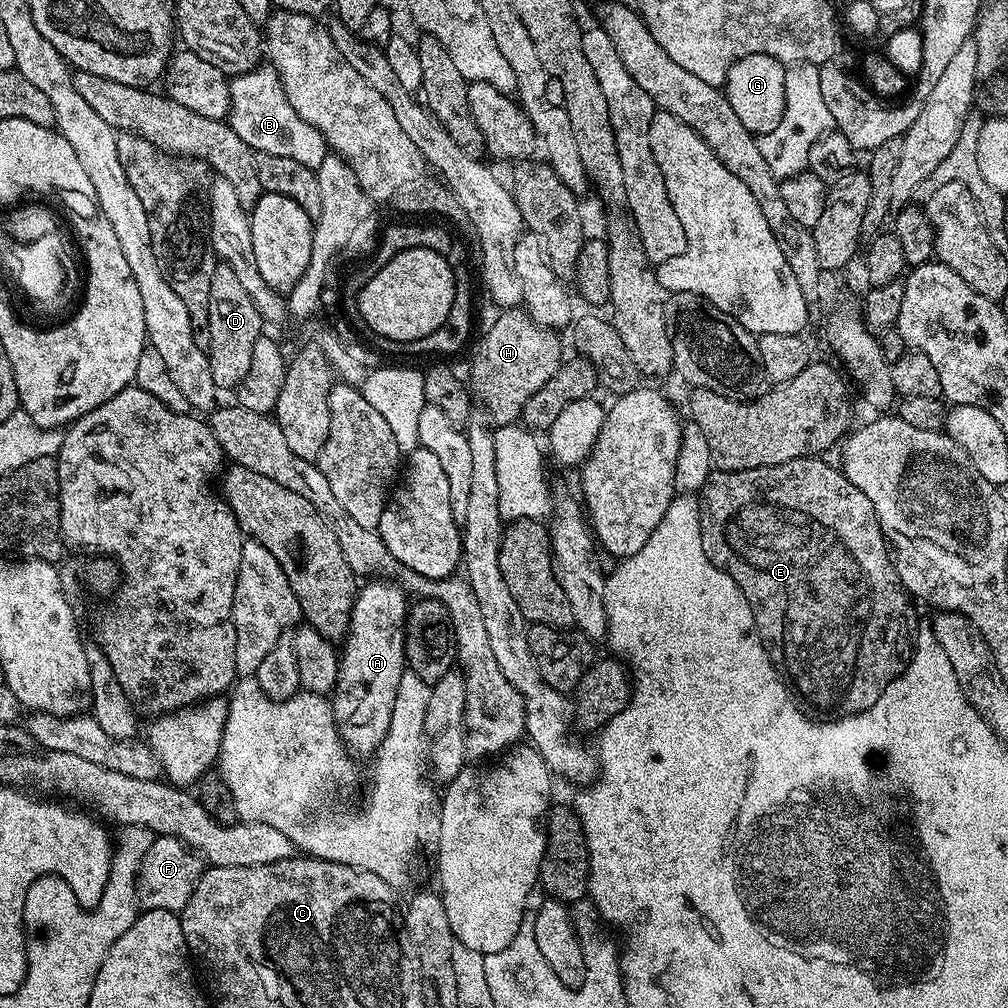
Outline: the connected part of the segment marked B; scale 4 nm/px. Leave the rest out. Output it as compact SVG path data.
M258 66L252 72L243 72L240 76L231 77L232 108L226 122L250 146L255 153L277 155L281 158L292 158L306 167L316 169L330 154L326 138L306 118L302 118L290 106L286 90L280 81L280 73L271 66Z

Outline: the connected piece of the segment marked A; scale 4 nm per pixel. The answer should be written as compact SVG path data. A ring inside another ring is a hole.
M376 578L365 584L368 585L365 588L363 585L356 594L352 621L348 624L348 634L340 652L340 677L336 679L336 686L330 693L330 699L332 713L345 749L349 753L357 752L358 755L368 758L375 753L382 738L386 738L386 730L390 730L390 718L394 714L394 698L398 693L398 682L402 682L402 674L406 671L404 621L408 619L410 600L399 583Z

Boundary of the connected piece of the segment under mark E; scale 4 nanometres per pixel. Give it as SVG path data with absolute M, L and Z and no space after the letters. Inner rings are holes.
M803 456L794 458L790 462L782 462L778 466L769 468L755 468L754 470L738 470L737 472L713 471L703 488L698 493L700 501L700 533L702 534L702 550L706 550L706 558L714 562L730 578L736 580L736 585L746 594L746 602L750 602L750 610L756 619L756 631L760 639L764 641L764 649L768 651L768 657L777 672L784 677L785 681L794 689L797 697L809 700L820 714L831 714L833 717L853 716L864 712L894 682L899 676L904 675L904 667L910 662L914 637L918 631L916 624L916 608L913 597L908 595L902 581L894 574L879 576L872 568L856 568L852 576L847 576L840 567L847 560L884 560L889 559L890 545L884 538L884 531L880 528L880 519L876 517L874 506L854 482L845 478L843 471L832 464L827 464L820 456ZM828 552L836 552L832 556L832 564L836 569L833 572L824 572L828 564Z

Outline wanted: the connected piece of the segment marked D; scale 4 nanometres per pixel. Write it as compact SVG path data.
M217 263L214 278L210 278L210 346L207 356L210 371L214 376L217 389L234 390L246 378L246 370L250 370L250 362L254 355L254 342L262 335L262 321L258 314L258 306L254 306L254 298L246 292L242 282L238 282L231 264Z

